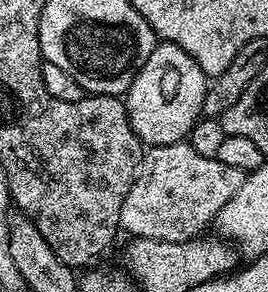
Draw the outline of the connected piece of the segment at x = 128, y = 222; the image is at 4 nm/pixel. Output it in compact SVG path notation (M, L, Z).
M188 141L149 147L142 154L141 163L137 166L137 176L123 201L120 230L130 231L130 236L139 239L155 241L185 243L188 239L196 239L208 223L210 226L216 220L219 209L227 201L231 201L231 197L235 197L242 178L243 173L239 169L231 169L231 165L223 165L223 161L216 158L203 157Z

